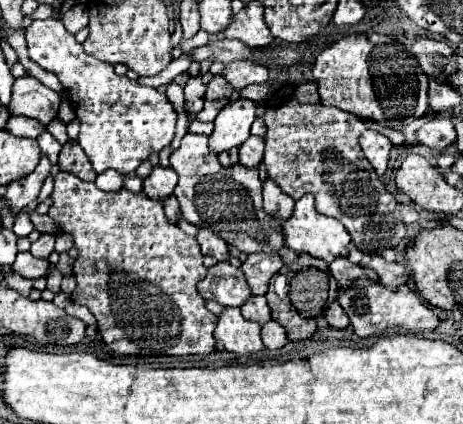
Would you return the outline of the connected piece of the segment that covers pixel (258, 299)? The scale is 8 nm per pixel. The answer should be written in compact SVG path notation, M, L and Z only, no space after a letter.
M250 296L250 300L240 308L246 320L254 320L260 326L270 320L270 308L266 304L266 296Z

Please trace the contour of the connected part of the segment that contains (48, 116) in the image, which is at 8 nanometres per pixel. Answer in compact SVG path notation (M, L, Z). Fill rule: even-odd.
M32 76L18 78L12 88L12 100L10 100L10 114L14 116L26 116L34 118L40 124L48 126L50 120L56 118L58 106L60 106L60 94L46 88L42 82L38 82Z

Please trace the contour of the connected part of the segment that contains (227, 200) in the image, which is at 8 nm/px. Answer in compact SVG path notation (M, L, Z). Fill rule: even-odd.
M188 132L180 148L170 156L170 164L180 176L176 198L182 210L262 210L262 182L256 168L232 166L222 168L218 158L208 150L208 136Z

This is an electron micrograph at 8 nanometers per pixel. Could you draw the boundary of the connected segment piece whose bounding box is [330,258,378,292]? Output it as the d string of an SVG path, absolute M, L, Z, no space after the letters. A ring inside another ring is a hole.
M338 258L330 264L330 274L336 278L338 282L338 290L346 290L352 286L354 280L358 278L368 278L372 282L378 282L378 274L370 268L364 268L360 264L352 264L348 258Z

